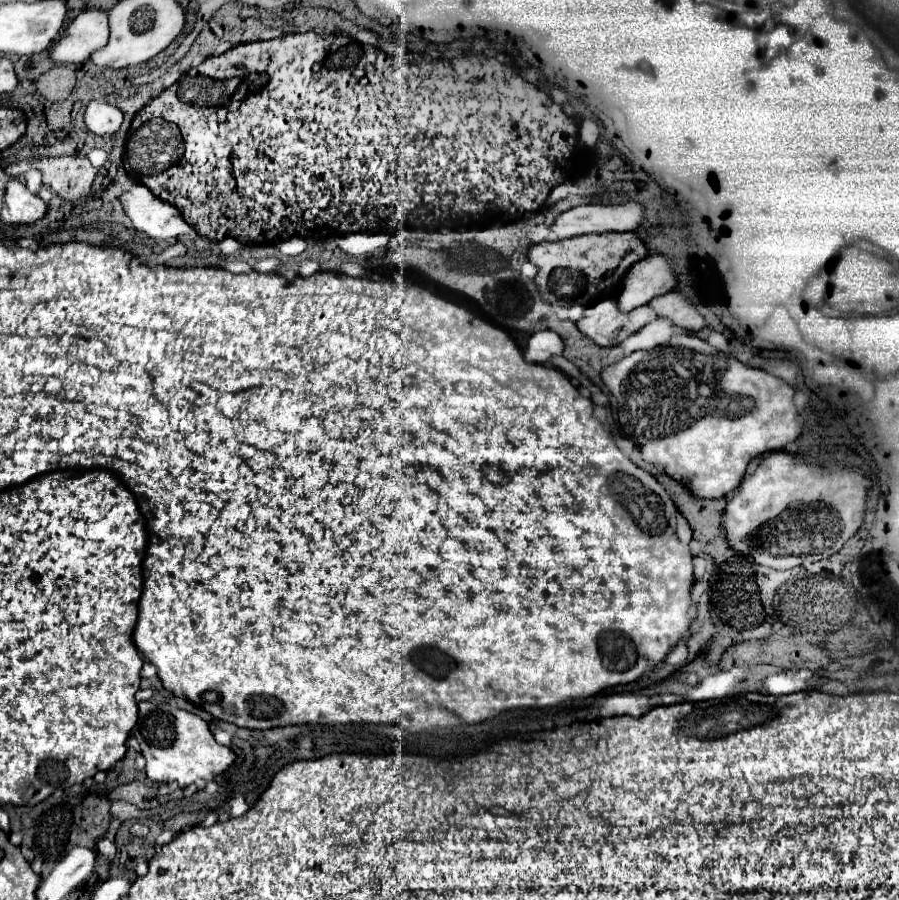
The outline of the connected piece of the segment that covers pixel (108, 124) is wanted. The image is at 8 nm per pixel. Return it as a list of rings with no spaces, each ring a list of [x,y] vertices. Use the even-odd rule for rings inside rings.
[[[91,101],[85,109],[85,127],[95,135],[113,135],[123,123],[121,109],[105,103],[105,101]]]

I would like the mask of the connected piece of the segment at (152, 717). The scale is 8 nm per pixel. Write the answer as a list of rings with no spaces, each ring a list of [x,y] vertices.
[[[141,701],[139,719],[135,723],[133,735],[141,745],[143,757],[147,759],[145,773],[151,781],[157,783],[177,781],[179,787],[195,785],[197,789],[203,789],[205,783],[213,781],[215,775],[225,771],[235,761],[233,751],[215,741],[207,723],[201,717],[169,703]]]

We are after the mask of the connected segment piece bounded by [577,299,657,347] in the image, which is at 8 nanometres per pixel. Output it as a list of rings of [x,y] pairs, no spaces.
[[[605,299],[583,311],[583,317],[577,321],[577,329],[593,343],[611,347],[619,345],[623,339],[637,333],[641,327],[655,319],[657,315],[653,309],[649,309],[649,305],[623,313],[613,299]]]

